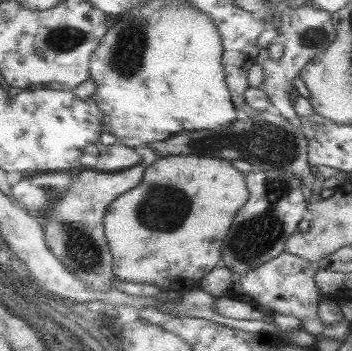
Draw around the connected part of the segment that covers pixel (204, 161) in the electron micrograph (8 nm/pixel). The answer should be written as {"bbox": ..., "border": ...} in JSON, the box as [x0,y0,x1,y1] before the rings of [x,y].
{"bbox":[102,155,248,287],"border":[[[166,155],[165,157],[158,156],[154,162],[146,164],[142,172],[142,178],[140,182],[126,190],[124,194],[120,194],[118,198],[114,198],[104,211],[102,218],[103,222],[103,235],[108,246],[108,250],[112,256],[112,274],[120,281],[134,282],[136,284],[149,284],[155,287],[166,287],[168,281],[176,280],[200,280],[202,279],[210,269],[216,266],[216,263],[220,260],[221,248],[220,240],[224,238],[224,234],[228,232],[228,226],[234,218],[234,214],[238,208],[240,208],[248,198],[248,191],[244,182],[244,175],[236,170],[230,161],[222,160],[221,158],[208,158],[202,155]]]}

